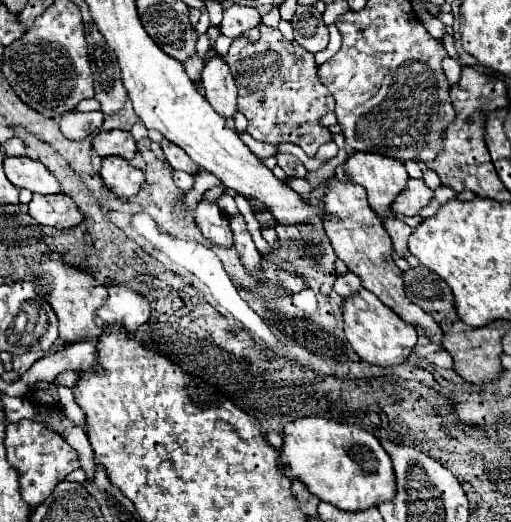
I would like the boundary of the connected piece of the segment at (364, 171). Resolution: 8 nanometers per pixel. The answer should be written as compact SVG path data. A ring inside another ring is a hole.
M354 153L346 159L344 171L350 181L366 189L370 207L380 215L390 211L392 201L408 181L406 167L400 159L388 159L372 153Z

